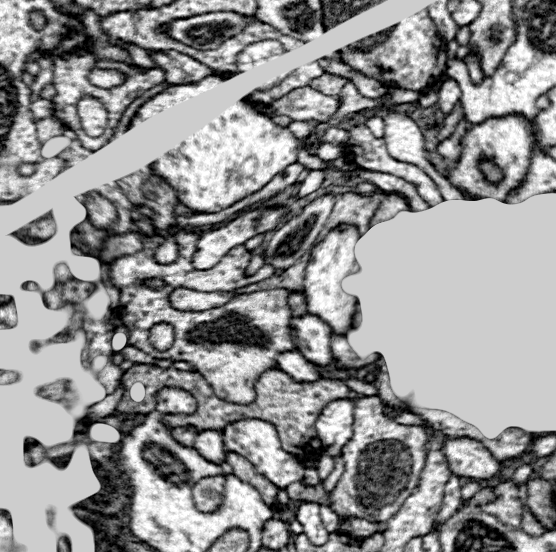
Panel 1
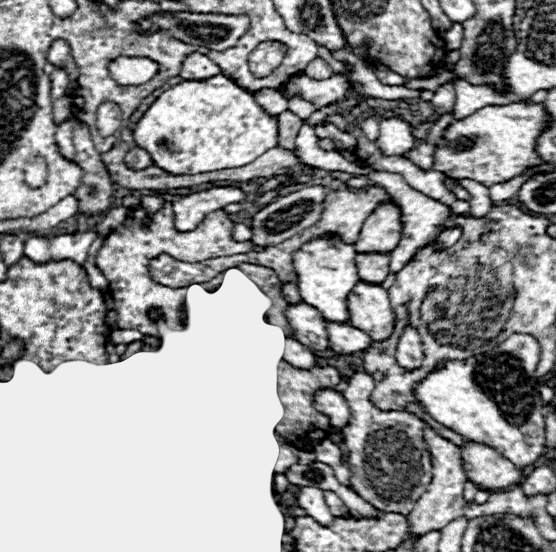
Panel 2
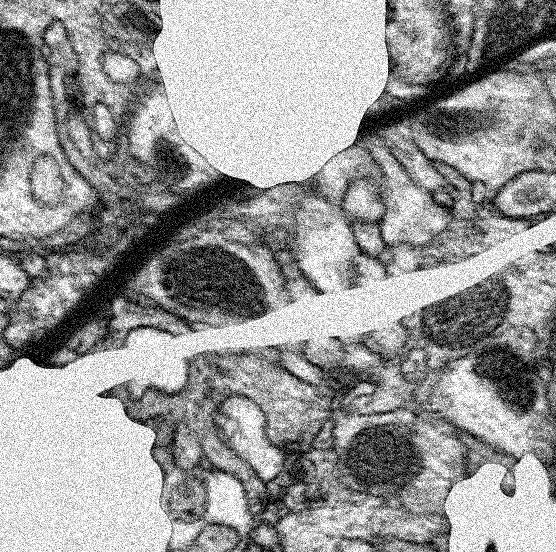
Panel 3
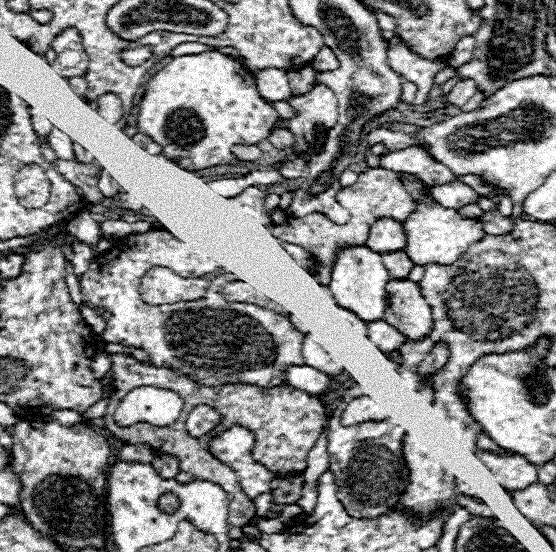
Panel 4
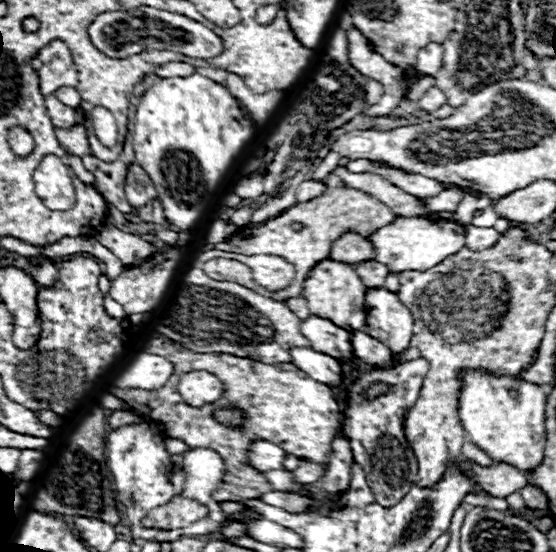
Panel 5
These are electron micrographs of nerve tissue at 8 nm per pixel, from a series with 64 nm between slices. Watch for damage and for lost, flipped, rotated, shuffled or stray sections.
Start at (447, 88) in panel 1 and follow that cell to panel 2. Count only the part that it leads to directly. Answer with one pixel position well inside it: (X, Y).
(443, 103)

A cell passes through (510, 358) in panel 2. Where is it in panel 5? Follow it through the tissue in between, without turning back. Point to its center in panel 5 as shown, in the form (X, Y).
(506, 418)

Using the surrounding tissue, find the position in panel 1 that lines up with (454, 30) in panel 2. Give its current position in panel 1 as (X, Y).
(459, 28)

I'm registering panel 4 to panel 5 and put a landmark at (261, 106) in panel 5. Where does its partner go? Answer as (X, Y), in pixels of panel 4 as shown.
(262, 72)

